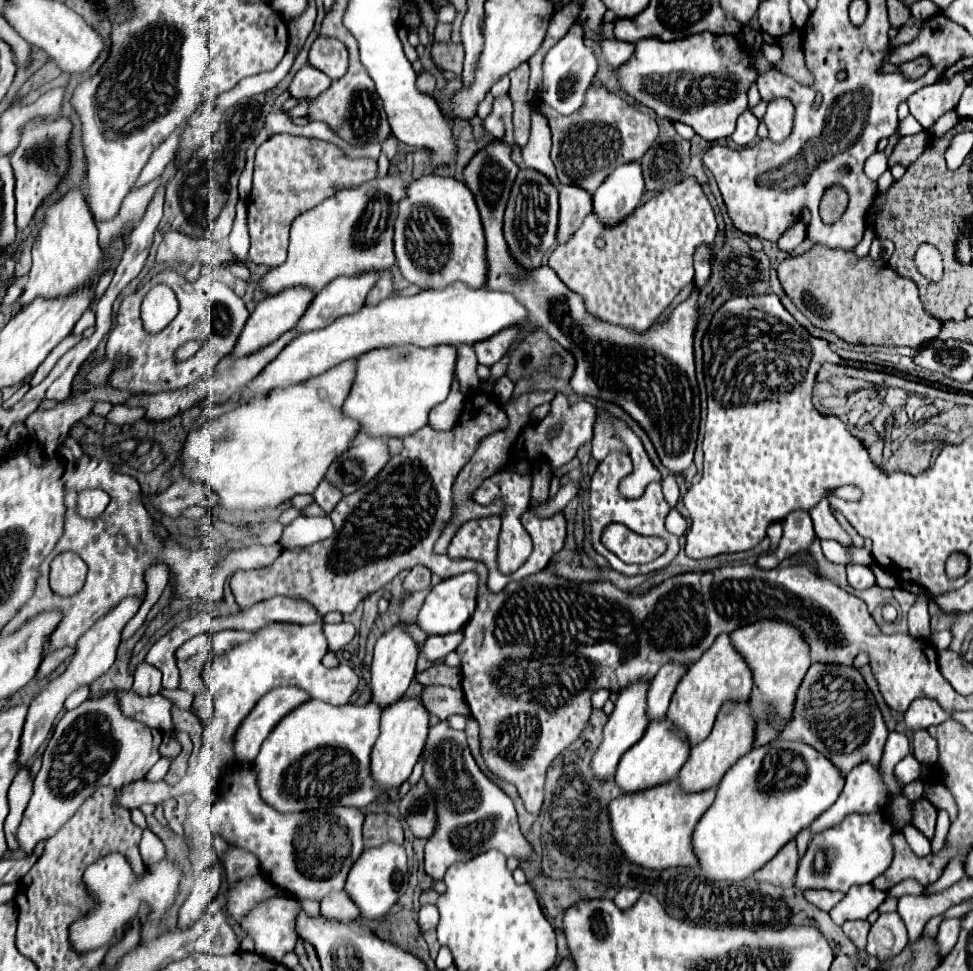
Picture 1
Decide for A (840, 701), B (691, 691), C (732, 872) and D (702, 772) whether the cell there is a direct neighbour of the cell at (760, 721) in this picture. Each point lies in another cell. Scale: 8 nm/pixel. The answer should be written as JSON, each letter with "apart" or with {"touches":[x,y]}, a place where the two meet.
{"A":{"touches":[794,701]},"B":{"touches":[745,663]},"C":{"touches":[766,743]},"D":{"touches":[753,722]}}

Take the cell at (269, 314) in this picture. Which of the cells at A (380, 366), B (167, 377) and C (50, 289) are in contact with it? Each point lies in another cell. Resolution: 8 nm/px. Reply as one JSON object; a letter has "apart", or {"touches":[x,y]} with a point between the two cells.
{"A":"apart","B":{"touches":[239,335]},"C":"apart"}

